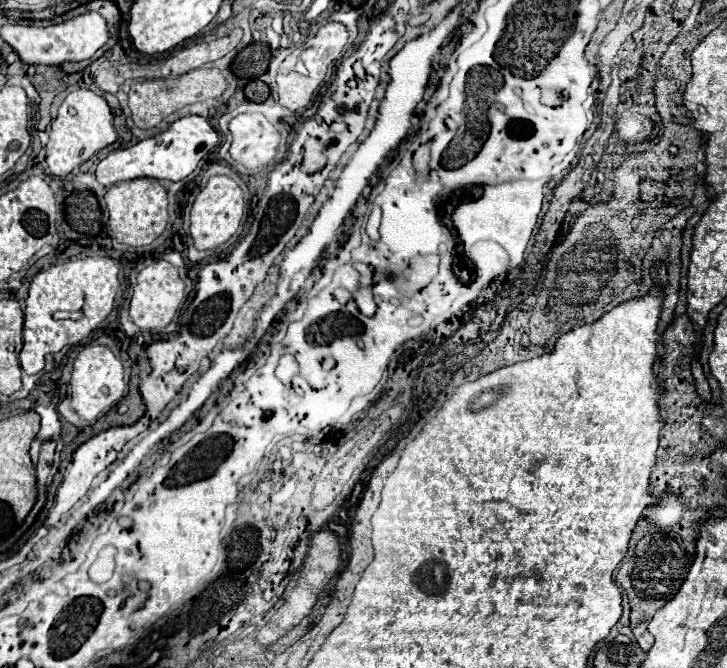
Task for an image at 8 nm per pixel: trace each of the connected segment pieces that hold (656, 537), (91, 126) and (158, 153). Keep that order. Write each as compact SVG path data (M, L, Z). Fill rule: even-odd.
M650 531L644 535L636 547L630 551L630 555L620 565L620 571L616 575L616 583L624 589L624 593L630 599L630 629L638 641L638 645L648 651L654 643L652 635L648 633L648 623L654 617L654 613L666 605L680 589L690 565L694 561L694 535L692 537L678 537L672 533L660 533Z
M74 89L58 109L58 117L50 125L50 141L46 145L46 163L52 175L66 177L76 165L84 163L100 149L116 141L114 115L106 99L90 89Z
M186 115L174 121L166 131L148 137L144 141L138 141L134 147L116 149L108 153L96 167L96 179L110 187L118 181L136 179L136 177L152 177L152 179L168 179L168 181L180 181L186 175L190 175L200 159L214 149L218 143L218 133L212 129L212 125L200 117L200 115Z

